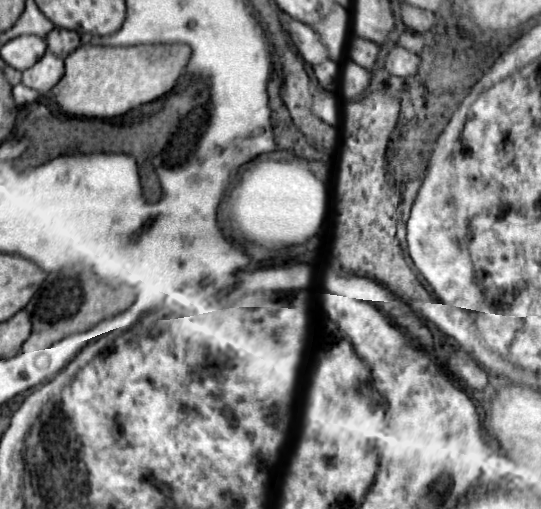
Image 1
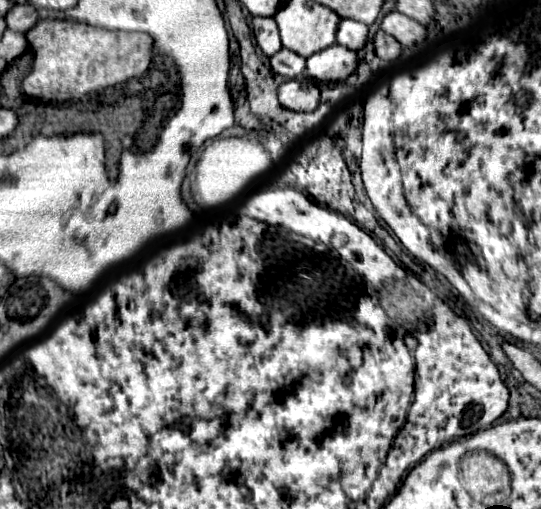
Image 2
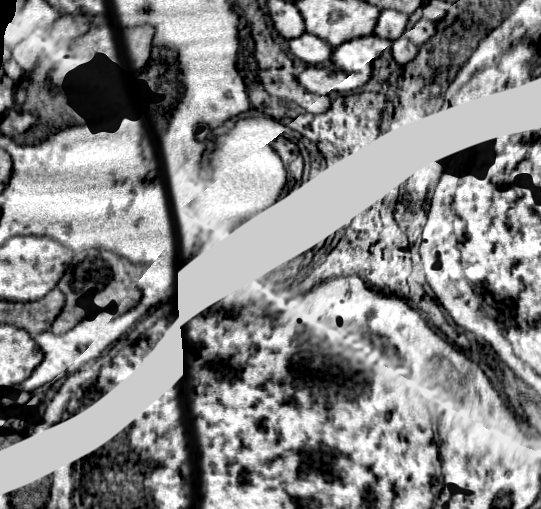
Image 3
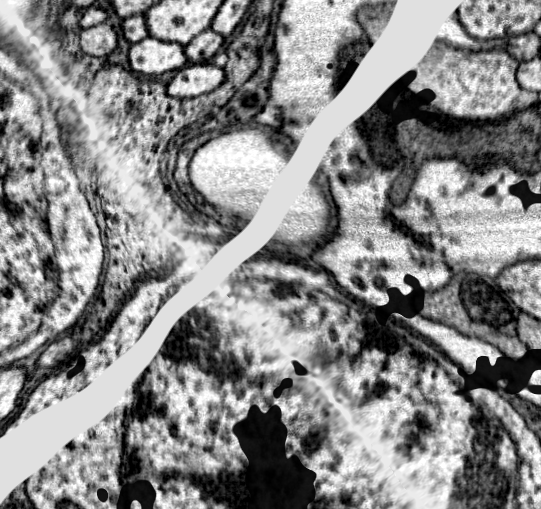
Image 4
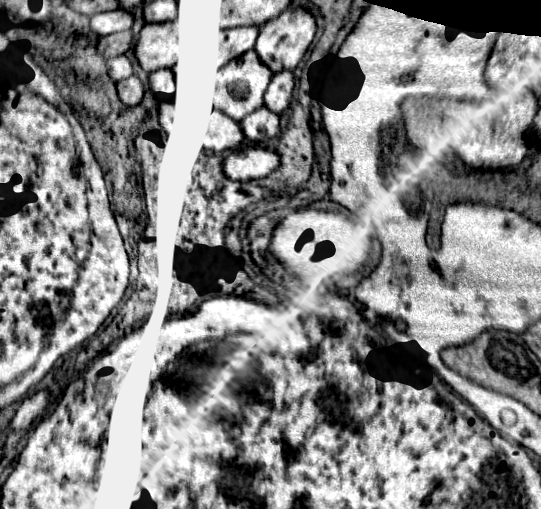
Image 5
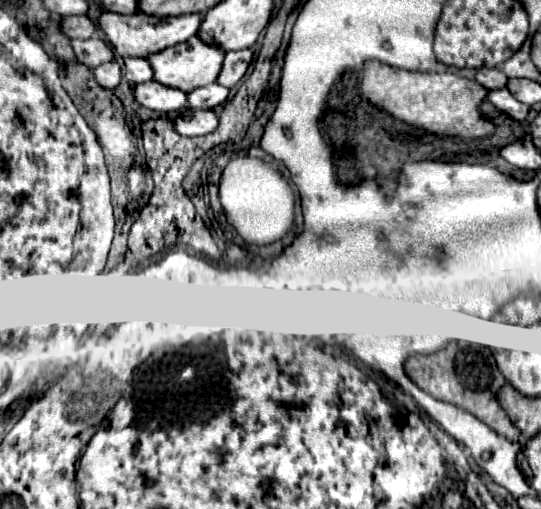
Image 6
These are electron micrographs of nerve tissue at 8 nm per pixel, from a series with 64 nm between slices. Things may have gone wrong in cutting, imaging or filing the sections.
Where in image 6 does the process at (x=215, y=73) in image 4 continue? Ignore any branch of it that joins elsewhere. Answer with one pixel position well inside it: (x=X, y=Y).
(x=194, y=123)

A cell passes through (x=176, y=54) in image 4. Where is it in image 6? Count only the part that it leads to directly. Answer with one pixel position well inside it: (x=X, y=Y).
(x=154, y=97)

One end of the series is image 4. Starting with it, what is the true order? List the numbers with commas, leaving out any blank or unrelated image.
4, 1, 5, 3, 2, 6

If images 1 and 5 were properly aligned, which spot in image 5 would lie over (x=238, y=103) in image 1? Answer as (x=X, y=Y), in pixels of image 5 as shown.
(x=359, y=158)

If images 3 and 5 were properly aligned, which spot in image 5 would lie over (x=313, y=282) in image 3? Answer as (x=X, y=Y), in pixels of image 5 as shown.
(x=257, y=298)

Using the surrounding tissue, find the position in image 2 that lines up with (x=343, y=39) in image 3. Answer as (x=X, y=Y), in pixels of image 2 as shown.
(x=307, y=47)

